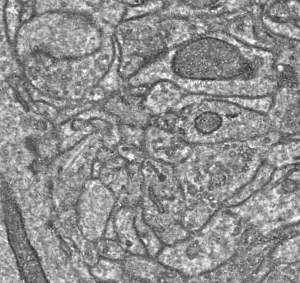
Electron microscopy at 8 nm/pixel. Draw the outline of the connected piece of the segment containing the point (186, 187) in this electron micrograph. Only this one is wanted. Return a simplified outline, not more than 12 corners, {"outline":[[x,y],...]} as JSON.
{"outline":[[284,138],[193,145],[175,166],[182,226],[200,231]]}

